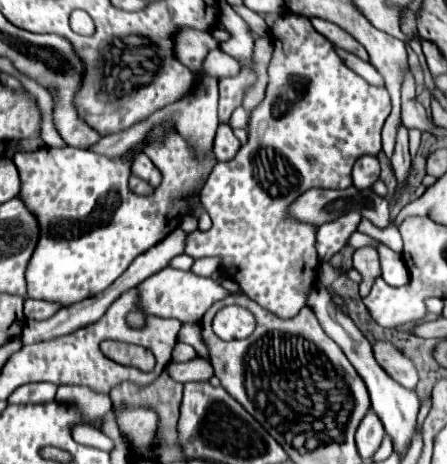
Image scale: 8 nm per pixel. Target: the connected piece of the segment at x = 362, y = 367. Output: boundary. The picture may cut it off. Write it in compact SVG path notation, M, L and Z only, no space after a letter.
M316 284L316 288L312 288L312 292L308 296L308 306L314 310L322 328L328 330L328 336L344 350L344 354L348 356L348 360L352 362L356 372L366 382L366 388L368 388L370 400L372 400L372 410L378 414L386 432L392 436L394 448L406 448L408 446L408 436L412 436L412 424L416 424L416 416L418 416L418 410L420 410L420 398L418 398L416 390L408 390L408 388L400 386L396 380L392 380L380 368L380 364L372 356L370 342L362 336L362 332L354 326L354 322L340 312L340 308L332 302L330 292L322 284Z

